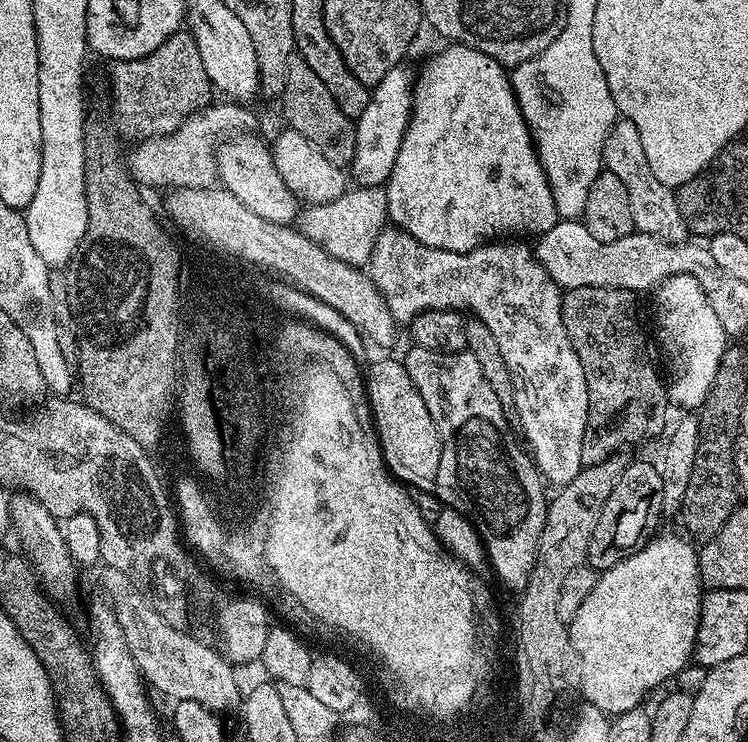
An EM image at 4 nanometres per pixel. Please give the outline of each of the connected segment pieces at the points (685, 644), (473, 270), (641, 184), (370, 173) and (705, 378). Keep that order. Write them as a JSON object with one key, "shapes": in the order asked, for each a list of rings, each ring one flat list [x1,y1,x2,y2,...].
{"shapes":[[[679,531,657,534,649,540,645,548,639,548,630,558,618,562,614,566,603,569,597,575,594,590,586,597,586,602,578,606,578,614,574,614,571,624,567,625,569,640,573,646,575,656,575,675,580,675,580,692,584,695,583,699,592,704,598,710,602,710,609,717,615,718,621,716,623,712,629,712,635,708,641,707,644,699,655,690,659,684,664,684,675,678,679,672,687,667,693,659,696,650,696,635,700,629,700,605,702,603,702,581,700,579,700,557,698,548,687,535]],[[386,226,372,241,372,256,366,271,376,283,386,306,390,306,390,314,397,325,410,325,415,316,424,311,462,310,460,308,465,308,468,314,484,323,486,330,490,330,490,334,494,334,494,339,498,341,498,350,502,350,506,370,510,370,512,408,520,419,520,426,528,439,527,447,540,469,541,477,549,485,563,486,569,484,585,467,582,462,582,438,588,429,586,374,562,322,562,290,540,265,535,251,524,244,527,243,493,242,469,252,434,250,418,242,403,229]],[[617,119,604,143,604,168,610,174,618,174,619,180,630,193,630,210,634,210,635,231,650,232,672,242,685,239,684,219,678,210,675,191,658,182,654,170,650,170,650,162,646,162,646,150,642,150,642,137,634,122]],[[407,66,390,70,382,82,378,82,371,89,366,110,354,122,356,125,356,145,354,158,350,165,350,176,356,179,355,183,362,188,378,188,387,185,390,170,394,170,394,158,398,158,398,150,402,146,402,138,408,129,408,120,412,116,412,93,414,91,414,72]],[[672,276,669,280,663,280,659,288,655,289,654,296,658,320,666,331,662,345,666,352,666,368,670,373,670,379,667,381,668,399,675,407,677,404,678,407,684,408,680,410,698,410,706,402,710,386,714,386,722,356,730,346,730,337,722,330,722,322,718,322,718,314,708,300,707,292,693,276]]]}

